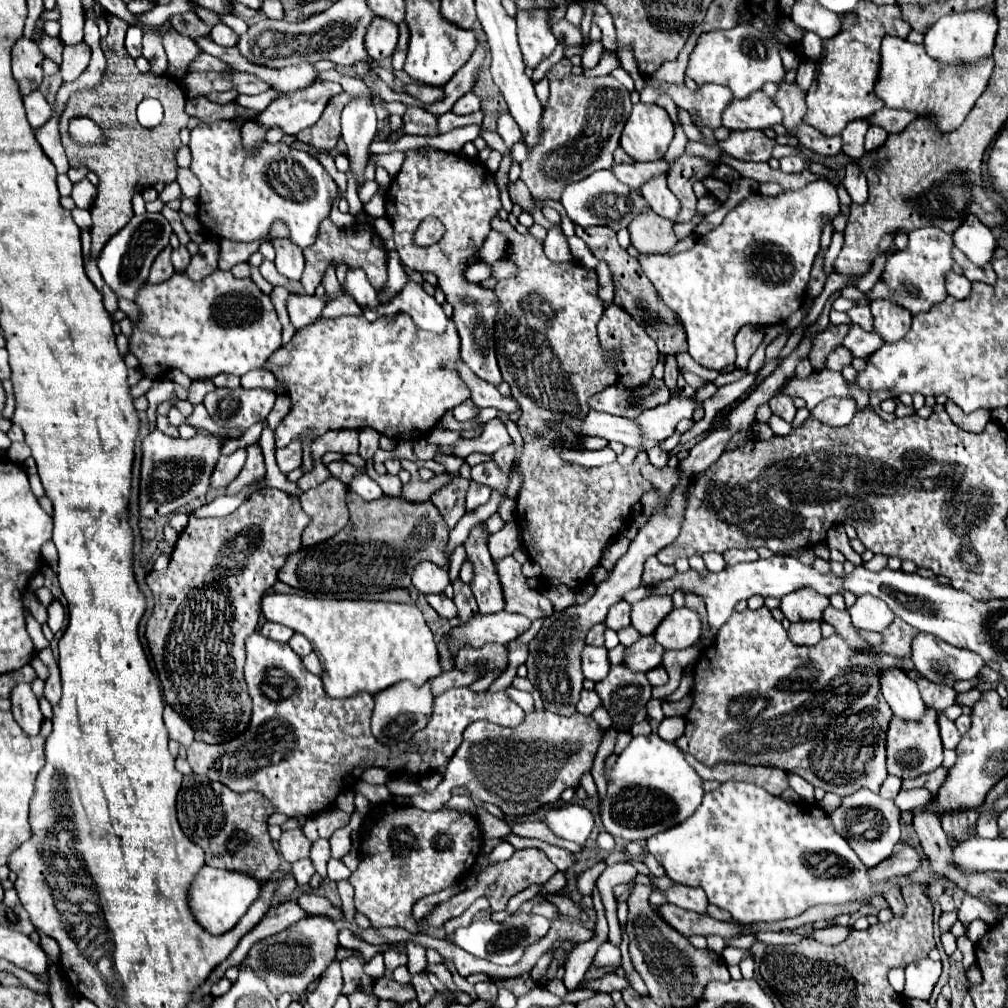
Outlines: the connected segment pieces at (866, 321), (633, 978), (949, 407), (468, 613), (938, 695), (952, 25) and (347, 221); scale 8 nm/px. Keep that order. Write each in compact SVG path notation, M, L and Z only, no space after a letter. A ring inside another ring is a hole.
M866 305L866 307L852 307L850 311L846 311L848 313L848 317L852 319L852 323L858 323L862 329L866 329L866 331L870 331L872 329L872 323L874 323L874 319L872 319L872 313L870 313L870 307Z
M626 930L622 931L622 941L620 944L620 950L622 953L622 967L626 971L627 976L626 979L628 980L630 986L635 989L641 996L642 995L648 995L648 989L643 982L640 975L635 970L630 955L628 951L628 945L629 945L629 937L626 933Z
M946 401L946 413L950 415L950 419L960 427L960 429L964 429L964 431L968 431L968 433L980 433L980 431L984 431L984 427L986 427L986 423L992 419L992 415L990 415L990 411L988 409L978 409L978 411L974 411L974 413L962 413L962 409L954 403L954 401Z
M456 579L452 583L452 587L454 587L454 603L458 607L456 619L458 619L458 625L462 627L462 625L466 625L476 615L478 607L476 607L474 595L472 595L472 591L470 591L468 585L464 585L460 579Z
M920 679L918 687L920 687L924 703L936 711L946 711L950 705L956 703L958 693L944 683L932 683L928 679Z
M986 5L982 9L962 11L962 13L950 13L940 17L924 35L924 47L926 53L942 63L972 63L974 59L992 55L994 39L998 31L998 17L994 13L994 7Z
M340 195L336 197L336 201L334 201L332 209L329 214L329 219L338 227L347 227L348 225L352 225L356 220L356 217L350 216L349 213L342 213L339 211L338 203L340 201Z

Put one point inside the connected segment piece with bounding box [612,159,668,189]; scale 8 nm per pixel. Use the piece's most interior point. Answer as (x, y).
(634, 175)

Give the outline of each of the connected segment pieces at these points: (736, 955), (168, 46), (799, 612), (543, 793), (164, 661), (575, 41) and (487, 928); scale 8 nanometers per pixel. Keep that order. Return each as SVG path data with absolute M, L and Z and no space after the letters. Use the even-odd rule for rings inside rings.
M726 947L726 949L722 951L722 957L726 959L728 965L738 965L738 963L742 961L742 957L746 957L746 955L750 955L748 949L734 949L734 947Z
M156 29L156 33L162 37L162 45L166 49L166 55L168 55L168 63L170 63L170 69L168 69L168 75L174 75L174 79L182 79L182 67L186 67L186 63L190 63L190 59L194 59L194 55L198 55L200 47L180 35L176 29Z
M814 589L792 591L780 599L780 609L784 617L794 621L808 621L808 619L822 619L822 611L830 605L828 597L818 595Z
M534 709L518 727L474 721L466 727L464 741L444 771L444 781L432 793L412 797L412 803L424 811L436 811L450 799L454 787L466 785L474 799L494 803L510 819L530 815L556 803L564 789L578 787L582 775L592 773L594 755L602 737L604 731L598 723L590 715L580 713L562 717L558 713Z
M278 489L258 491L228 517L196 517L194 513L190 513L190 521L176 541L168 569L164 573L148 573L146 583L154 593L156 605L146 625L146 639L158 677L162 681L164 701L178 715L182 715L186 723L190 723L198 741L222 743L246 729L250 721L250 697L242 673L246 653L244 641L248 635L254 633L258 625L262 595L278 581L276 573L284 565L286 557L292 551L300 549L300 537L308 525L310 515L306 515L296 497L290 497ZM212 651L228 651L228 663L218 661L218 665L224 667L224 673L218 673Z
M550 19L550 25L552 25L552 31L554 35L558 37L558 41L564 41L566 45L574 47L574 45L584 45L584 35L578 27L574 27L572 23L568 23L566 19L562 19L560 23L552 23Z
M484 913L484 917L476 917L472 925L468 927L458 927L454 931L454 943L464 949L466 953L474 955L474 957L480 957L480 959L486 959L486 961L492 961L496 965L512 965L516 963L524 949L534 943L536 939L544 937L550 929L550 921L542 915L532 915L532 913L516 913L512 917L508 917L506 921L502 923L494 923L490 919L488 913Z

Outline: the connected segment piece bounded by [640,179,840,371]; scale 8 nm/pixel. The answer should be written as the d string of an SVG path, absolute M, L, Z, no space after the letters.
M812 181L808 183L806 187L802 189L796 189L796 191L784 191L780 193L778 197L766 197L766 195L748 195L746 199L742 199L734 209L728 211L728 215L724 217L724 221L712 229L710 233L702 235L696 245L686 251L686 253L680 253L680 255L674 255L674 257L664 257L664 255L642 255L640 257L640 265L644 269L644 273L648 275L648 279L654 283L654 287L658 289L658 293L662 295L664 303L682 319L682 325L684 325L684 331L686 331L686 337L688 337L688 353L690 357L700 363L702 367L708 367L708 369L716 369L720 371L724 365L728 363L734 363L736 355L734 355L734 337L736 333L740 331L740 327L744 325L778 325L778 323L784 323L794 311L798 311L804 303L804 295L806 295L806 287L808 287L808 279L810 279L810 271L812 271L812 263L814 263L814 257L816 253L820 251L820 235L822 235L822 229L824 229L824 223L832 217L836 217L840 213L840 201L838 201L838 195L836 195L836 187L830 183L830 181Z

